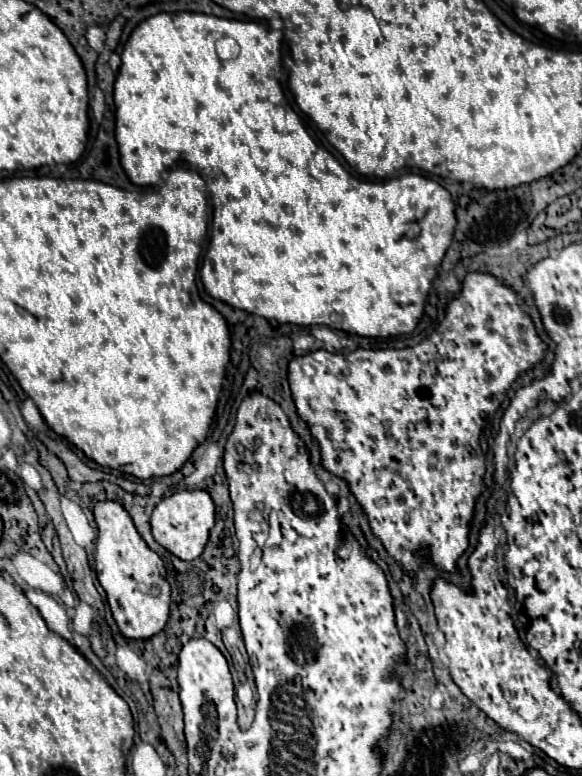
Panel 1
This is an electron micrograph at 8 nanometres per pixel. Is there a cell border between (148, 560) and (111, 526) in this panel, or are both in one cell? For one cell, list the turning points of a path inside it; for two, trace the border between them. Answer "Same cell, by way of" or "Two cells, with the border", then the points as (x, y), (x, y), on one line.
Same cell, by way of (145, 561)

